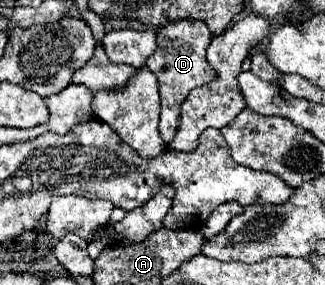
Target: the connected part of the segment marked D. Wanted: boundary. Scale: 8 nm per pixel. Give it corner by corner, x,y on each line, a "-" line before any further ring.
179,21
169,23
157,31
157,49
147,59
147,67
159,79
159,93
161,93
161,121
159,133
169,145
177,133
179,119
181,119
181,103
187,99
189,91
201,85
207,85
217,77
215,69
207,63
205,51
211,43
211,33
203,21

